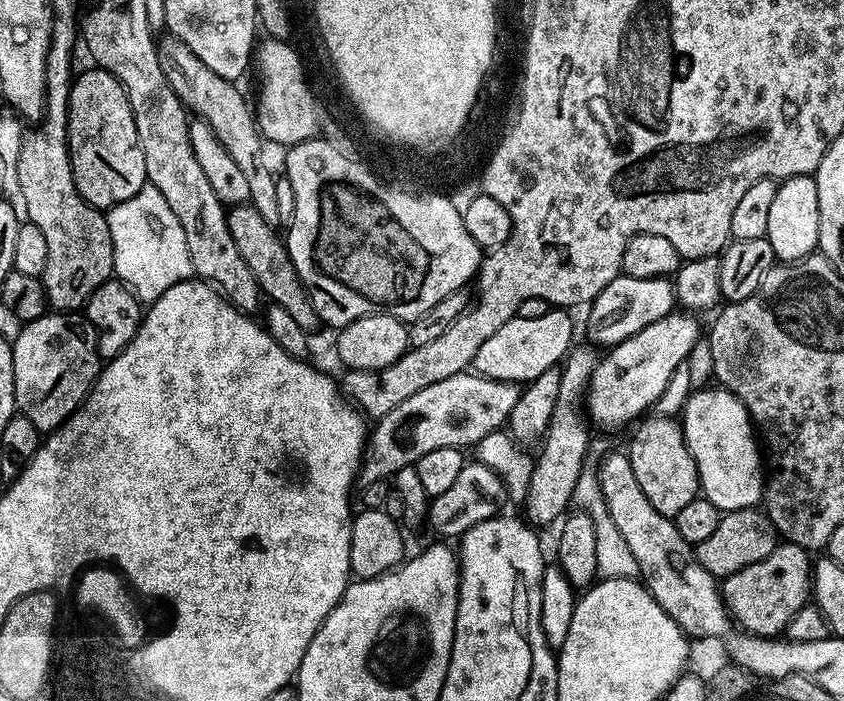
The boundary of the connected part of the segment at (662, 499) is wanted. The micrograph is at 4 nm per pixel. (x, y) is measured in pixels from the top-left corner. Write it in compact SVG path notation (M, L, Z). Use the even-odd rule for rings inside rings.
M652 414L641 419L635 428L636 433L626 445L626 451L630 466L634 466L638 486L642 486L642 494L646 494L650 506L654 506L658 514L674 518L678 510L682 510L690 502L694 502L696 496L701 495L698 470L686 446L681 421L671 416Z

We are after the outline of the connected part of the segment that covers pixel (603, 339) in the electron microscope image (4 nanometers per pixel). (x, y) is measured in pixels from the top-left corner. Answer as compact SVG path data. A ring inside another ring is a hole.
M619 275L614 278L614 282L610 282L610 286L606 286L606 290L602 290L602 294L598 294L598 298L592 301L588 312L588 336L587 339L593 345L611 346L621 344L626 338L630 338L634 334L638 334L638 330L642 330L646 326L650 326L650 322L658 322L658 318L666 318L677 307L676 289L673 281L668 278L634 278L633 276Z

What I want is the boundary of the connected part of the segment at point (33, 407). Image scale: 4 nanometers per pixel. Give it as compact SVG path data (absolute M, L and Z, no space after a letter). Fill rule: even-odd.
M49 310L43 316L27 321L21 327L18 338L12 341L12 357L14 358L14 398L16 399L16 406L19 415L30 418L30 422L34 422L34 426L42 434L47 434L55 430L58 426L62 426L74 414L74 410L78 410L78 406L87 398L88 392L92 389L92 384L96 381L97 376L100 375L102 361L98 350L96 349L96 331L92 329L92 324L79 311L74 312L57 312Z

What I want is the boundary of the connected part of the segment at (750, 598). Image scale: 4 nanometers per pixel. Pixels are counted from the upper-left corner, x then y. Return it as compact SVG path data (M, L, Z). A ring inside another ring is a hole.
M787 542L777 543L776 548L762 562L754 562L754 566L746 566L738 570L738 574L723 577L722 595L724 604L728 607L728 614L743 631L751 632L753 636L767 636L776 638L787 629L790 618L802 610L802 606L809 603L812 596L812 565L808 560L809 549Z

